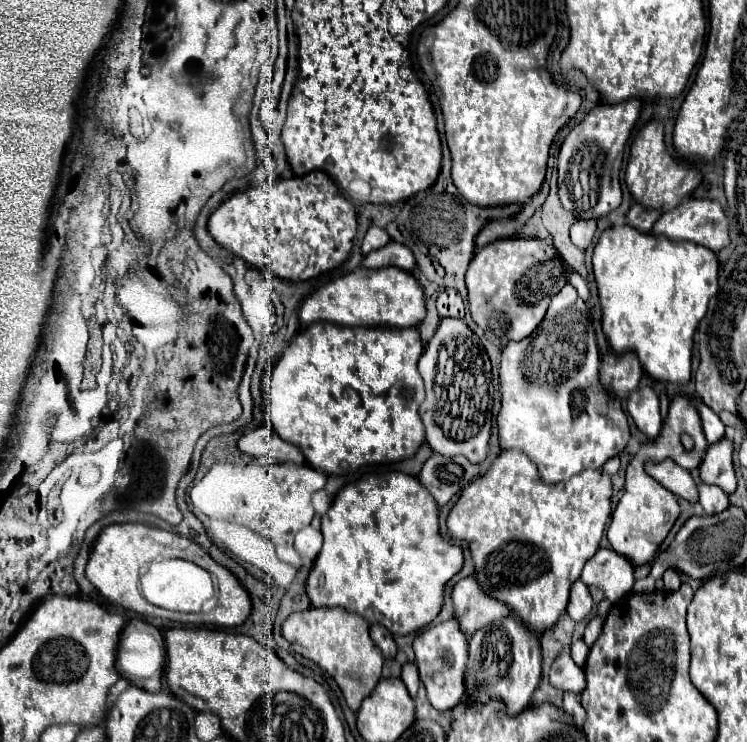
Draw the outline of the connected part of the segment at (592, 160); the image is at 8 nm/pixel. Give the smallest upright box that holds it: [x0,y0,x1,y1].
[558,99,640,219]

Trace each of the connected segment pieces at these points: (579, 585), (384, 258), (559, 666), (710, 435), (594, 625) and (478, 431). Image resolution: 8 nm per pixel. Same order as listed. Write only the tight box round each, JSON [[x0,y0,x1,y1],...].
[[568,579,594,621],[362,241,416,271],[550,655,586,693],[692,397,724,443],[584,617,604,647],[418,317,494,463]]

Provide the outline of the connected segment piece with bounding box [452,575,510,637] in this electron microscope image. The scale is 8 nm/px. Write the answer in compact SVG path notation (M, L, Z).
M474 575L460 579L452 589L454 619L458 621L464 635L474 635L480 627L510 615L510 609L492 597L484 595L474 579Z

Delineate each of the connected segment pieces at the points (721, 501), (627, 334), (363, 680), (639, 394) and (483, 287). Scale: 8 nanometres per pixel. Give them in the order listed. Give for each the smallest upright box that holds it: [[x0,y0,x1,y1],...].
[[698,483,730,515],[594,225,718,385],[282,607,384,713],[628,389,662,441],[466,239,568,345]]

